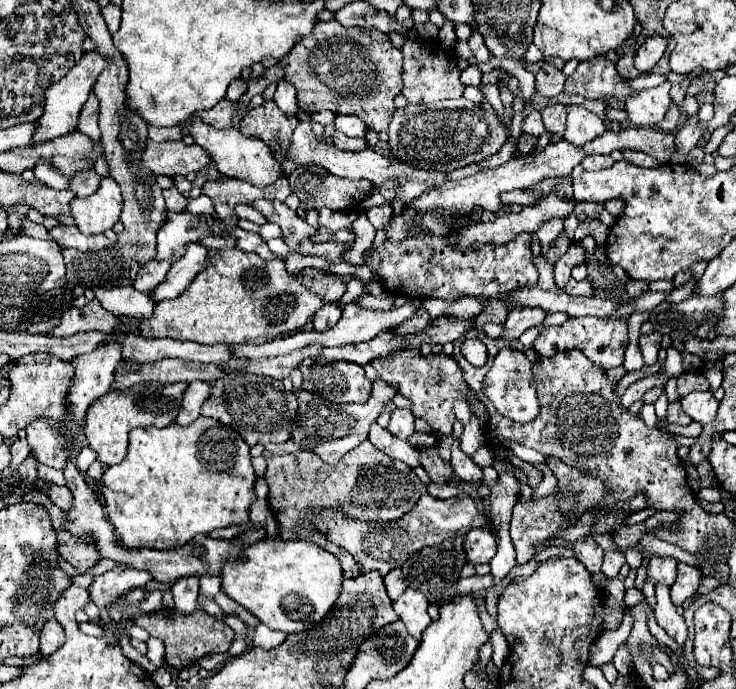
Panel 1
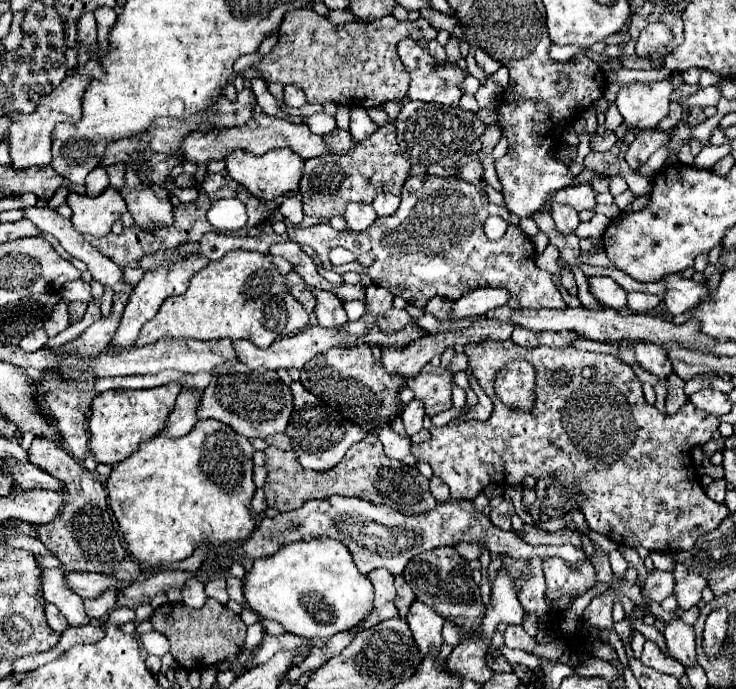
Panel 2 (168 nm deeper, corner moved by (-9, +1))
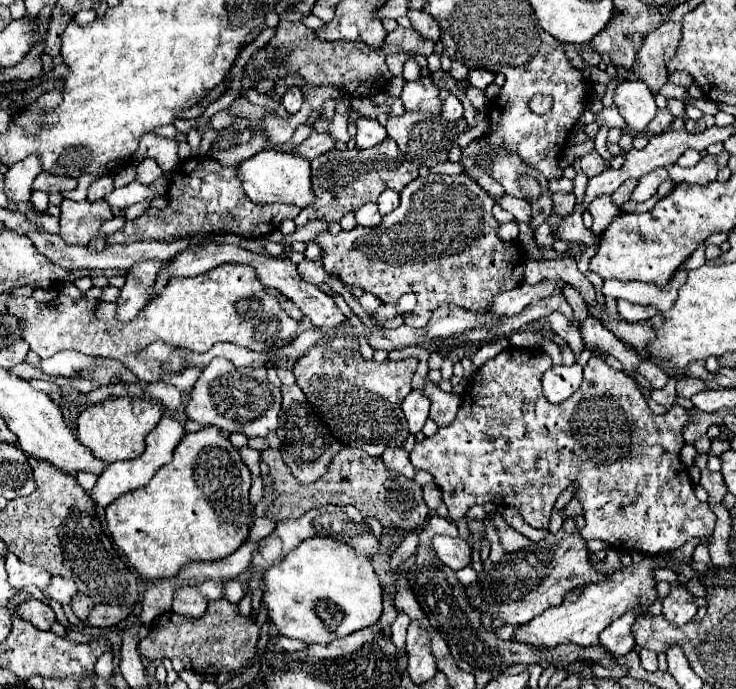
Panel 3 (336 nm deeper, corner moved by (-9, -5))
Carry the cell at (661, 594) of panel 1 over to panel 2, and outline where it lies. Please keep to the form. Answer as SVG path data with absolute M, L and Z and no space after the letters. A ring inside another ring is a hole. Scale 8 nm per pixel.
M674 618L668 622L666 630L666 648L674 660L678 660L686 668L696 666L696 650L694 650L694 632L692 626Z

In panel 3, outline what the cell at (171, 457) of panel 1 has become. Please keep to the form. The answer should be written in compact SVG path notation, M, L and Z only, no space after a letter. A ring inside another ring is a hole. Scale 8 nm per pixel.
M206 426L198 432L186 434L174 450L172 462L156 470L154 478L138 490L124 492L106 508L106 524L114 542L124 550L130 564L138 570L144 580L172 578L180 568L194 560L220 560L232 554L240 544L246 542L254 514L248 502L248 490L252 476L248 466L242 462L240 450L222 436L218 428Z

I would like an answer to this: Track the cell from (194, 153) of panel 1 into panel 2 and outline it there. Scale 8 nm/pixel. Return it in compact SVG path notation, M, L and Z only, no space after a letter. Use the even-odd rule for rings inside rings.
M258 114L258 118L250 118L242 126L220 128L220 130L214 128L214 130L208 130L208 132L200 132L200 130L190 132L184 138L184 144L180 146L176 156L184 156L184 160L194 162L194 164L208 164L210 160L222 160L228 152L234 152L234 150L246 150L246 152L252 152L252 154L260 156L260 154L264 154L268 150L274 150L274 148L290 148L292 152L296 152L304 160L330 152L326 148L324 140L322 140L322 136L312 134L306 124L294 124L294 122L284 120L284 118Z

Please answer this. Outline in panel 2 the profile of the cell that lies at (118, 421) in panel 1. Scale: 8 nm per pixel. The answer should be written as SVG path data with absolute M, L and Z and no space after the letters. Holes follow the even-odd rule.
M166 384L148 390L108 390L98 394L88 416L88 444L96 460L118 464L132 456L142 442L154 438L164 428L180 390L180 384Z

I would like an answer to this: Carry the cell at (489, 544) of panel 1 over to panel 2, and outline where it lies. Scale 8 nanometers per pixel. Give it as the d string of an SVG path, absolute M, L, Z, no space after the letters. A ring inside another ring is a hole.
M454 544L454 550L466 560L476 560L482 554L482 548L478 544Z

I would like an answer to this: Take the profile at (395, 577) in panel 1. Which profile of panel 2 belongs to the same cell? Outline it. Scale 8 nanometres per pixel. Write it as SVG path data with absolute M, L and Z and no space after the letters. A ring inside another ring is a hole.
M396 576L396 598L394 598L394 604L398 608L398 616L402 620L406 620L406 614L408 614L408 608L410 604L416 600L412 588L406 584L404 576Z

